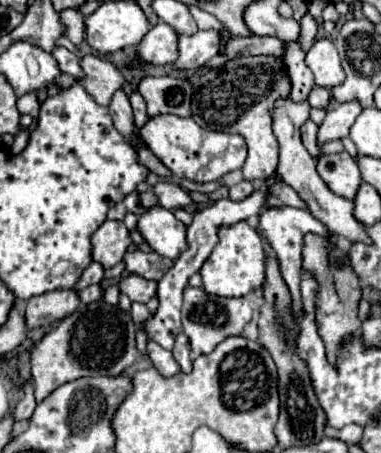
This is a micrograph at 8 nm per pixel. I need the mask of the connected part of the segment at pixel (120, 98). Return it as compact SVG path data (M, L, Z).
M123 90L117 92L117 96L113 96L113 100L109 104L109 114L113 118L115 128L125 136L125 140L129 144L137 146L137 140L141 142L141 138L139 138L139 130L133 124L133 108Z

